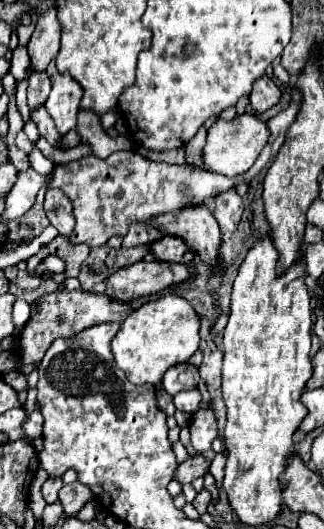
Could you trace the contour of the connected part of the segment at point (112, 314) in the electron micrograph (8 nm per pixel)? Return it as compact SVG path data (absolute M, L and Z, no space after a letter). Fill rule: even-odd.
M64 290L64 292L46 294L32 304L32 316L30 316L30 322L26 324L22 336L20 336L20 348L16 354L26 364L40 362L40 358L44 356L48 346L56 338L72 338L78 332L82 332L94 324L102 324L102 322L122 324L130 312L132 312L132 306L128 302L114 300L106 294L90 294L90 292L82 292L82 290L78 290L78 292Z

